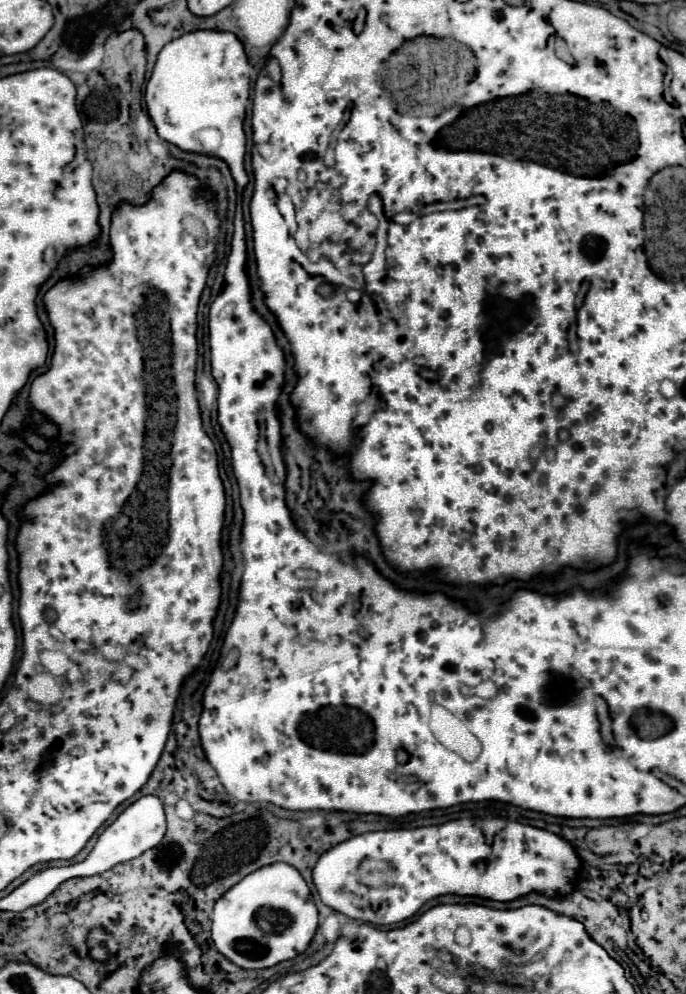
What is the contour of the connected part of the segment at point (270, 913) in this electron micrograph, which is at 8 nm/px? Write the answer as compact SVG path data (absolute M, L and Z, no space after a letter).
M268 864L230 888L214 906L212 942L220 954L244 969L264 970L292 960L312 942L318 928L318 908L300 872L286 864Z

